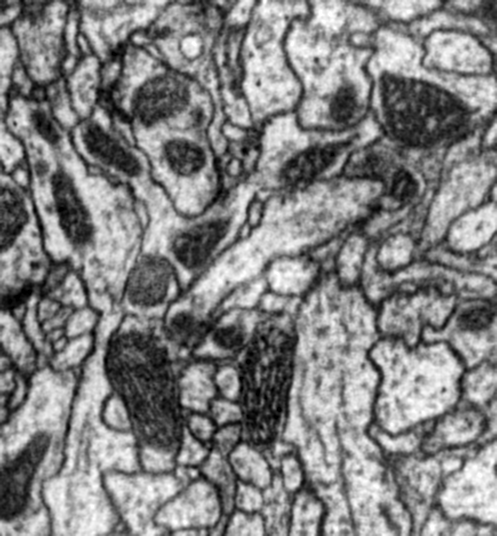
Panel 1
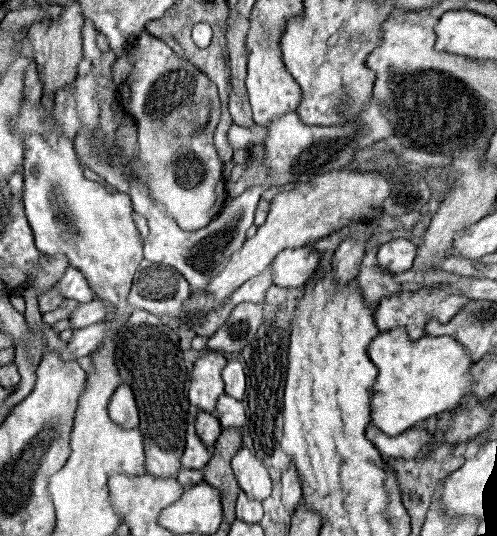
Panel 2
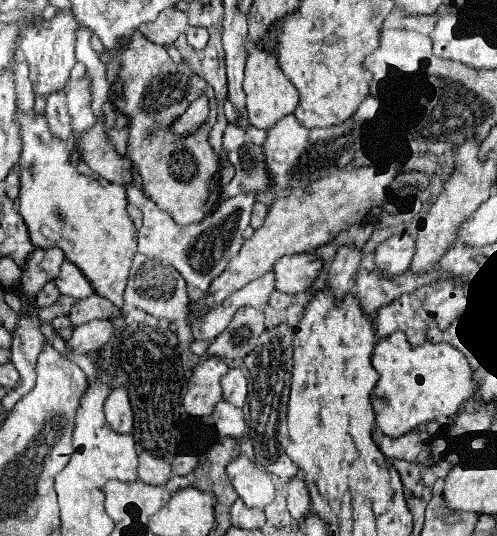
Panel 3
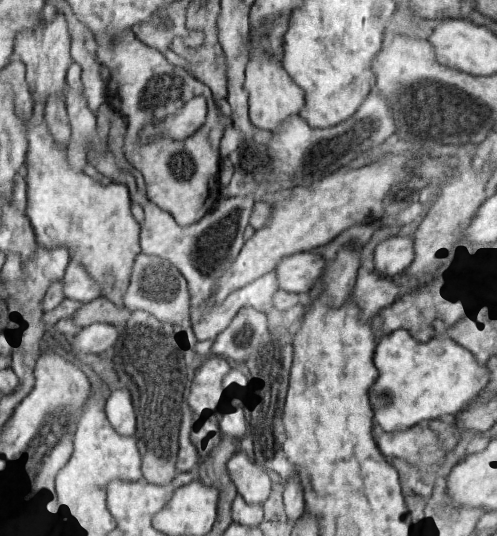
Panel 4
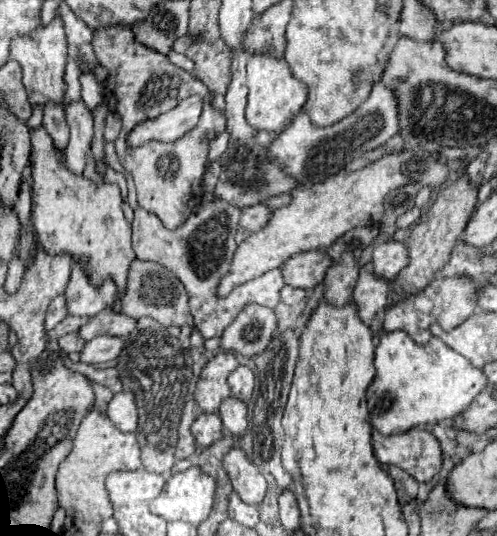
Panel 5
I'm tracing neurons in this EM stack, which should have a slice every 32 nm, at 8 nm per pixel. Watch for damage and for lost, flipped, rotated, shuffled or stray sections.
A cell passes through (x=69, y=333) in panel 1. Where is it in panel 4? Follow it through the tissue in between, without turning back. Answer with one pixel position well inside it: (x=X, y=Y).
(x=98, y=311)

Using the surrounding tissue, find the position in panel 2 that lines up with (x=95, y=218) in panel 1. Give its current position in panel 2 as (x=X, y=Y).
(x=90, y=222)

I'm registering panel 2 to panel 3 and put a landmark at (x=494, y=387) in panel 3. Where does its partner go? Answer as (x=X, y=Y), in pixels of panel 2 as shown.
(x=496, y=380)

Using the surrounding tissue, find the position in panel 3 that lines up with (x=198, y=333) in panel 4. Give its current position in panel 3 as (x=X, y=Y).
(x=196, y=333)

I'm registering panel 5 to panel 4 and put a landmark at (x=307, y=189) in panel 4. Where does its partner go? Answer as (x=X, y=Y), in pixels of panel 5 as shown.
(x=307, y=192)

